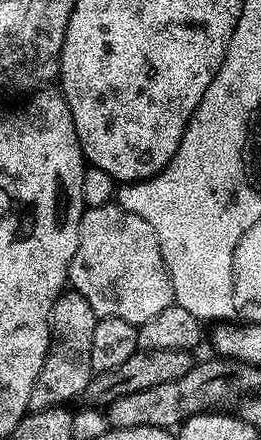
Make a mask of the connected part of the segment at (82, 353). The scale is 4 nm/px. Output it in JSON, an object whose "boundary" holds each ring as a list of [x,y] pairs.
{"boundary":[[[63,290],[52,302],[50,311],[50,349],[44,358],[44,366],[36,378],[36,386],[32,386],[31,409],[56,407],[58,405],[69,405],[69,400],[74,400],[85,393],[86,387],[90,385],[92,375],[90,366],[92,364],[92,333],[96,331],[96,322],[99,316],[88,306],[88,298],[84,298],[79,292]]]}

